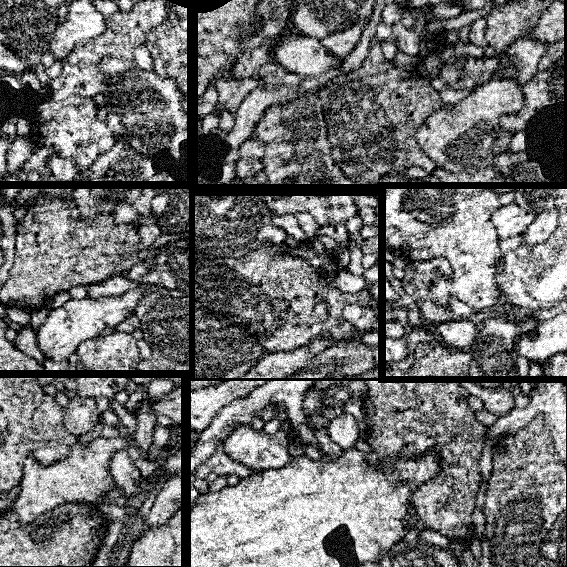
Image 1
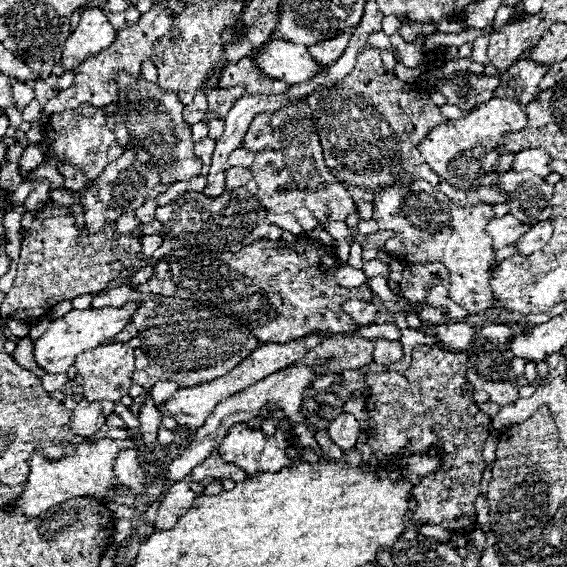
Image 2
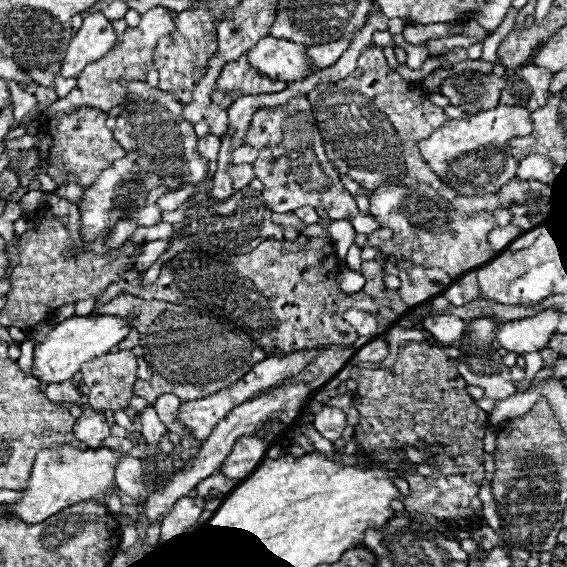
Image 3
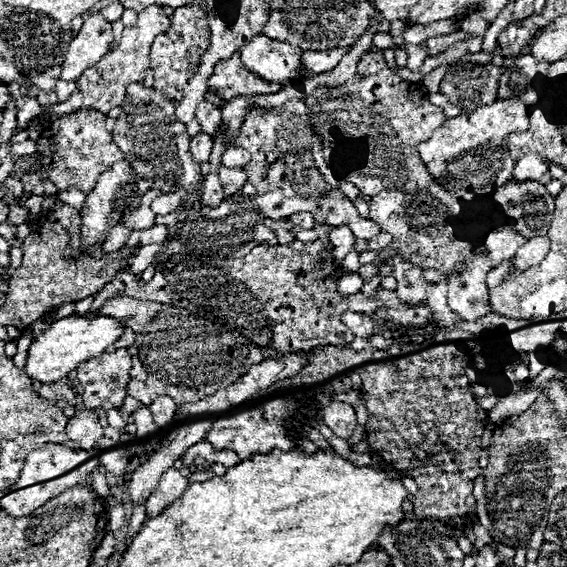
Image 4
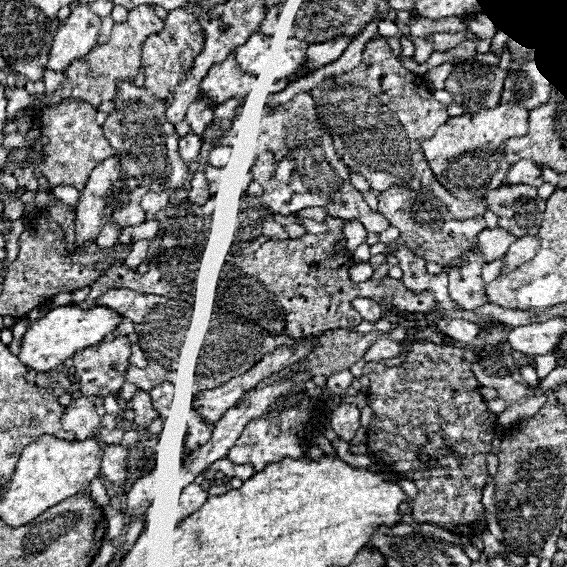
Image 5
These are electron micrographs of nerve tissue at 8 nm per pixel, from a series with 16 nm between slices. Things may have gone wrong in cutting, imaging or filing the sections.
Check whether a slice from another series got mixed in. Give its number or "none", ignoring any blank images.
none

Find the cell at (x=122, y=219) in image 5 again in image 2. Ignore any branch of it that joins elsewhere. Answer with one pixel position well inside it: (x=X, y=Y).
(x=146, y=214)

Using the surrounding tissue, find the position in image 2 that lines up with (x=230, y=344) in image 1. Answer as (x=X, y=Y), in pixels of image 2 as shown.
(x=221, y=335)

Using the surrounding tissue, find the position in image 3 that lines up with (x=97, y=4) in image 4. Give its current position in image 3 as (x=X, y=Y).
(x=98, y=2)

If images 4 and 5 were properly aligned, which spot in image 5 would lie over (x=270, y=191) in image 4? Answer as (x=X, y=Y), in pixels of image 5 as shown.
(x=279, y=188)

